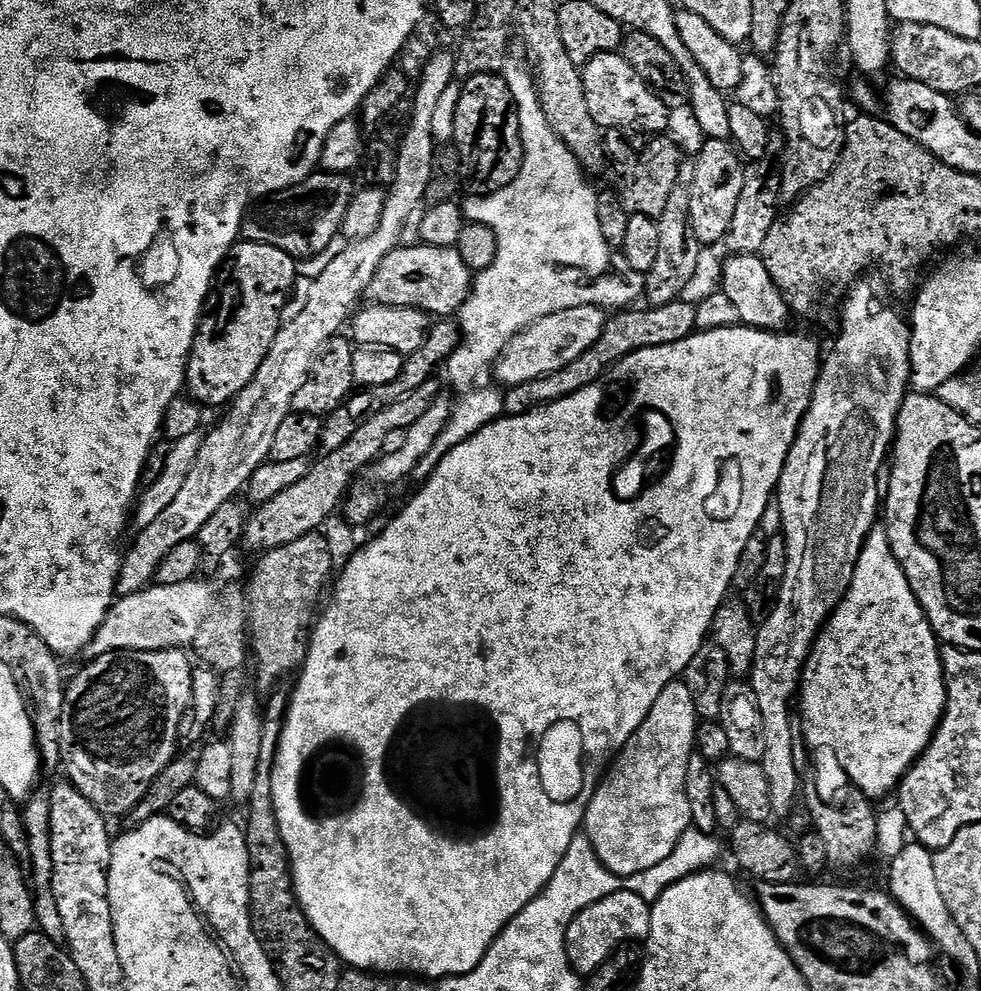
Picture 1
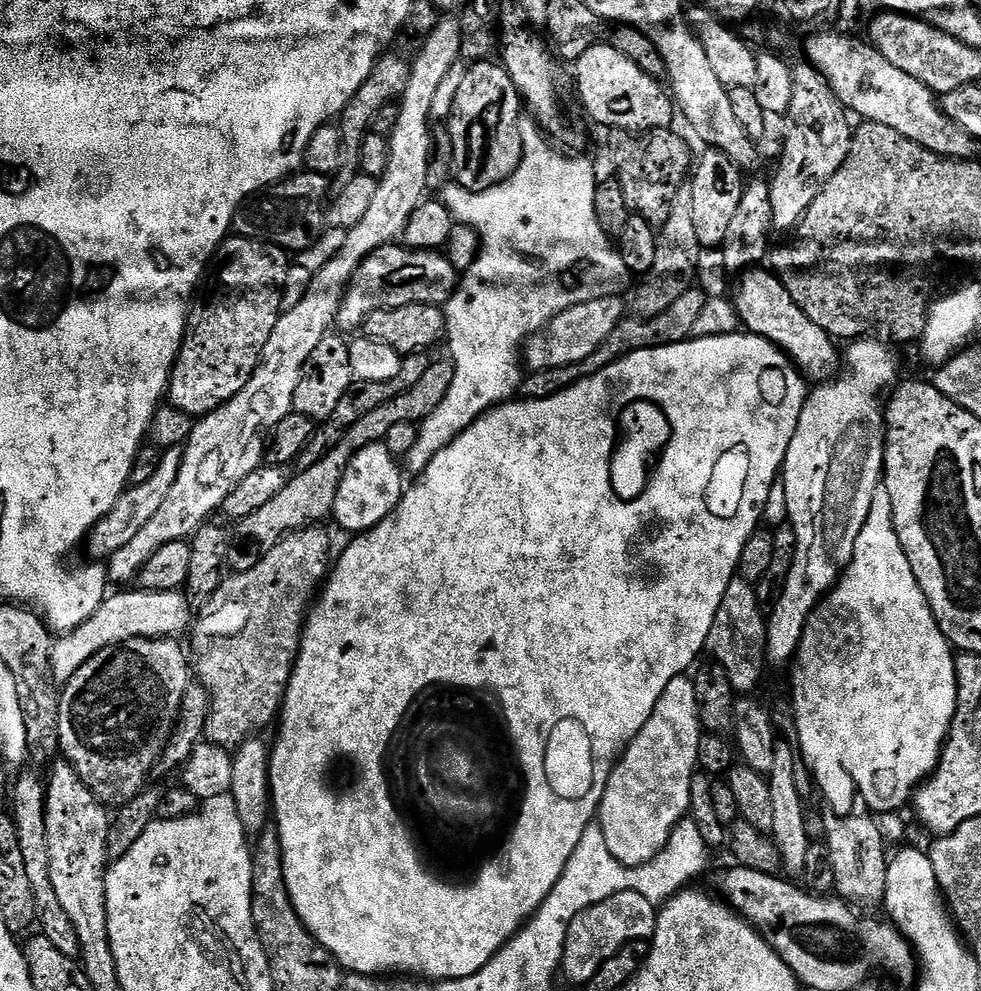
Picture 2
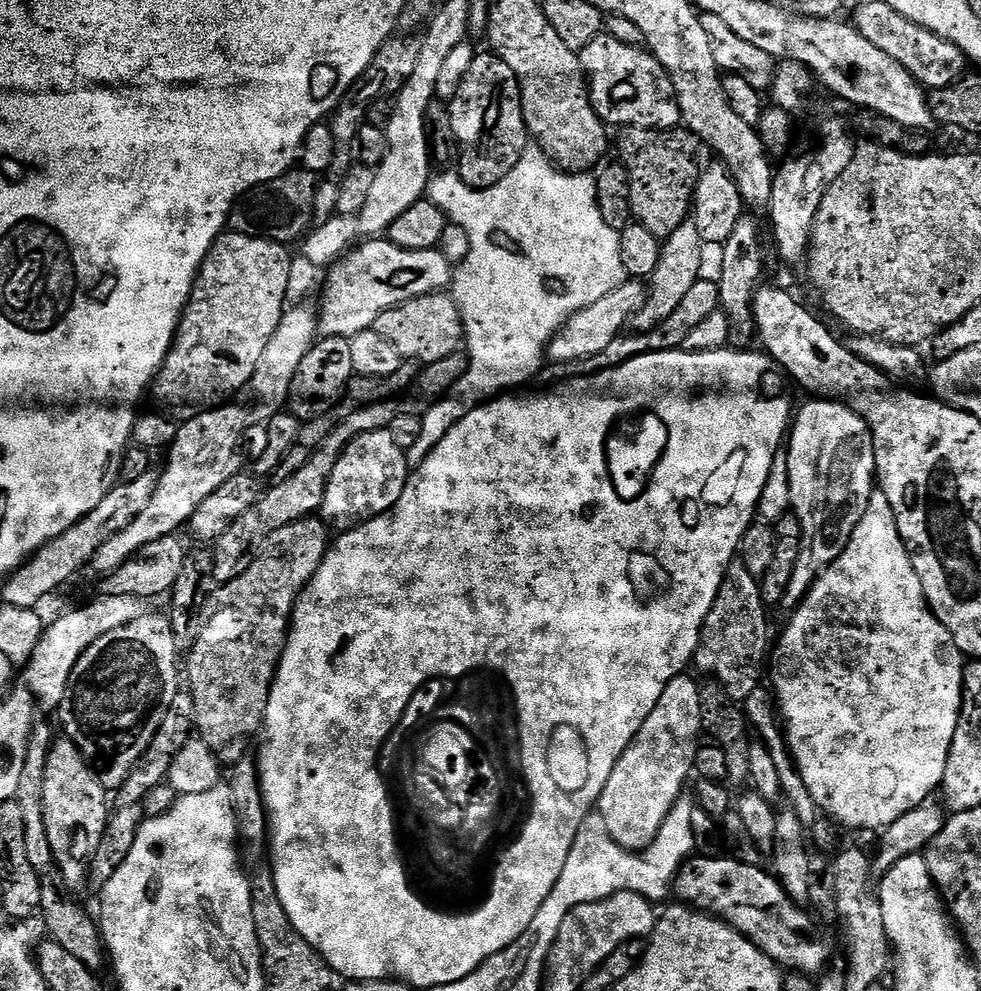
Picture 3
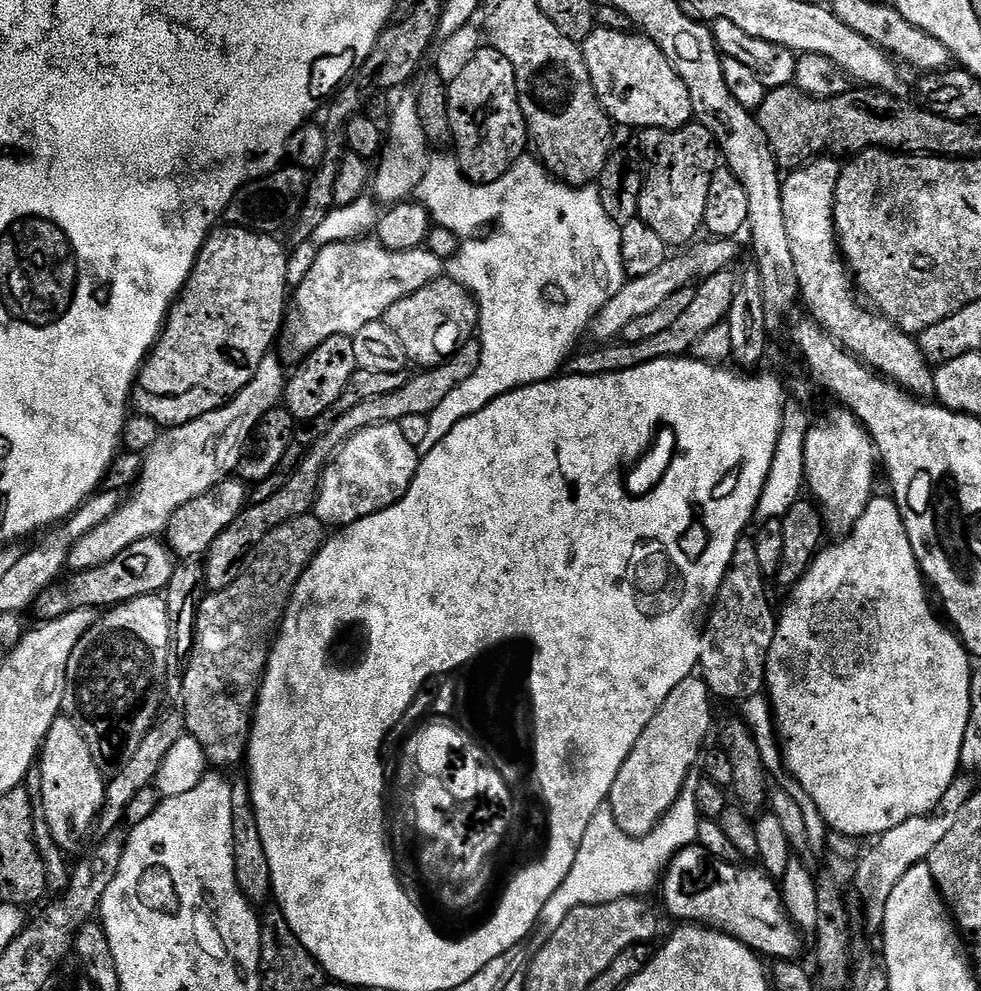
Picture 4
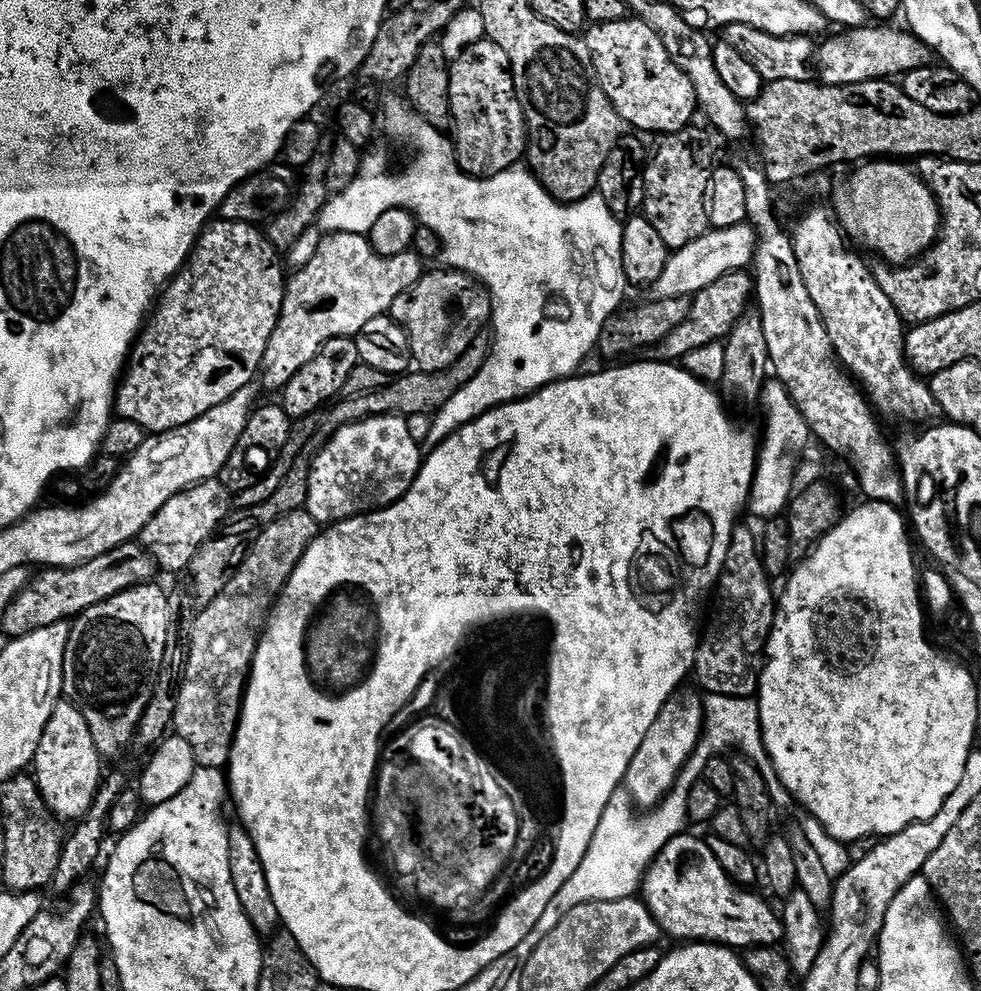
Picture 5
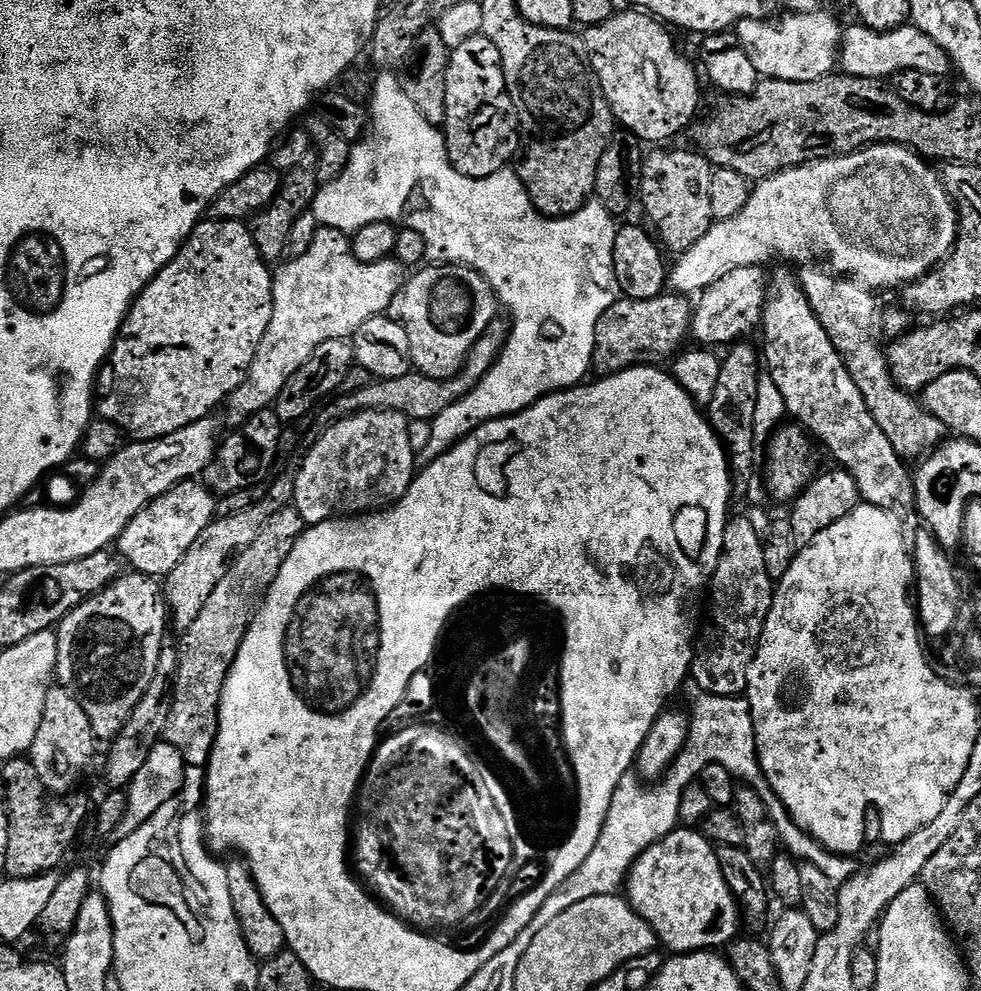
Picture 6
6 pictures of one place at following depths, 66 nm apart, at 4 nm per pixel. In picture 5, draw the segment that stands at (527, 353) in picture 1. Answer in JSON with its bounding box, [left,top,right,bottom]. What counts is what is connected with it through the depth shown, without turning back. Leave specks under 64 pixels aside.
[650,223,756,300]

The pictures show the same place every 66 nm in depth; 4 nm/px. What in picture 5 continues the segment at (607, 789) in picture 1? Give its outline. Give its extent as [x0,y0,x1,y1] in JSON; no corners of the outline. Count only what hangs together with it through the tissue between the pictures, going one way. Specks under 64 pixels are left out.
[623,691,705,810]

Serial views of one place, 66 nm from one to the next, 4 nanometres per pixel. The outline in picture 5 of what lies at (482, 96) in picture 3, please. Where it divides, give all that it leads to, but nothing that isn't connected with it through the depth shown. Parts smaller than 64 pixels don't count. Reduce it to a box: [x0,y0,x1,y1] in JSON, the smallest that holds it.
[450,38,526,178]

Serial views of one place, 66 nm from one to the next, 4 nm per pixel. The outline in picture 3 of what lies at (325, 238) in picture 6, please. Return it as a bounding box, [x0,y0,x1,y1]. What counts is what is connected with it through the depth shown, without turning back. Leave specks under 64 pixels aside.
[318,238,454,338]

